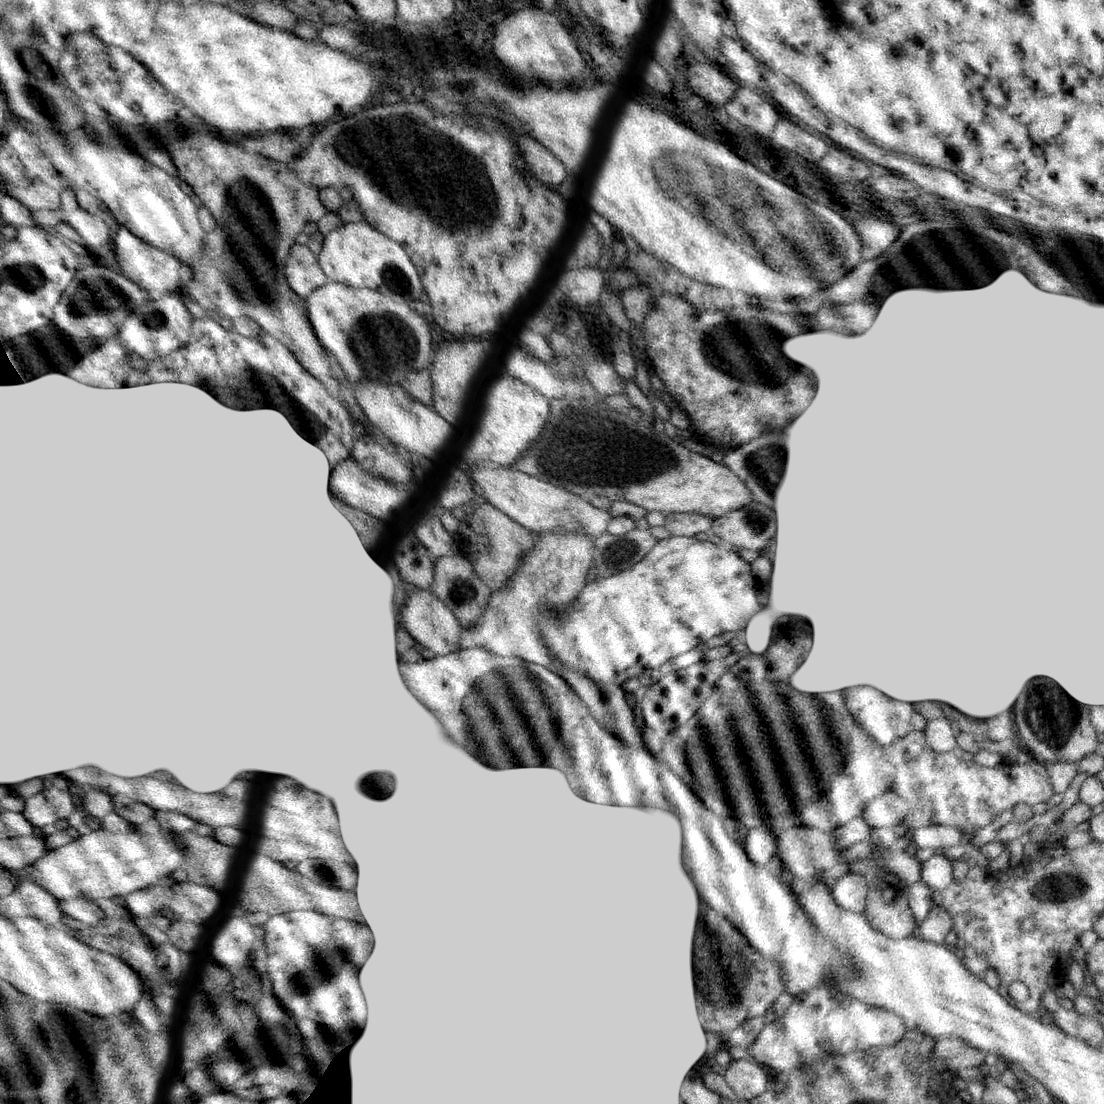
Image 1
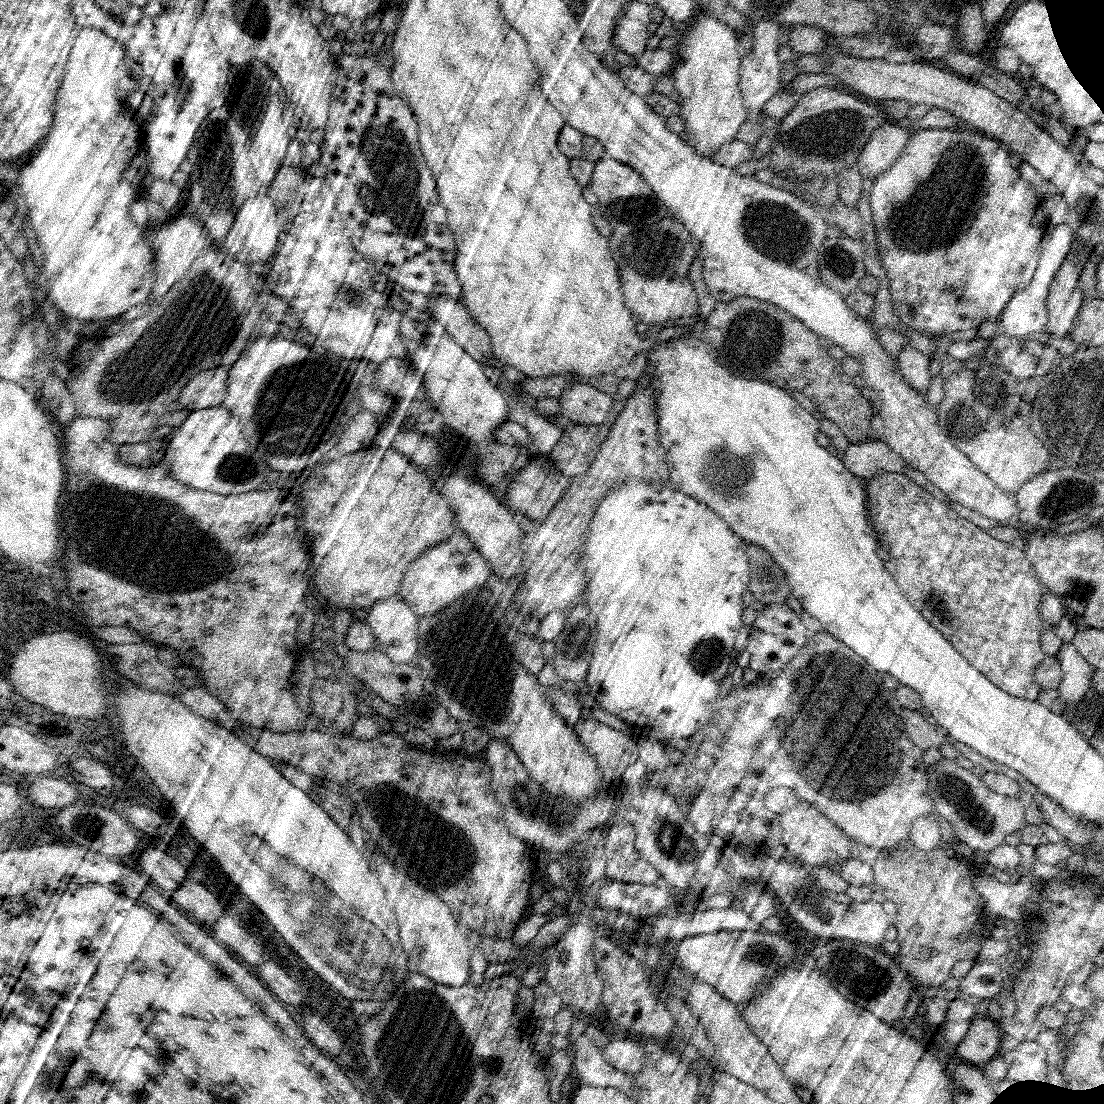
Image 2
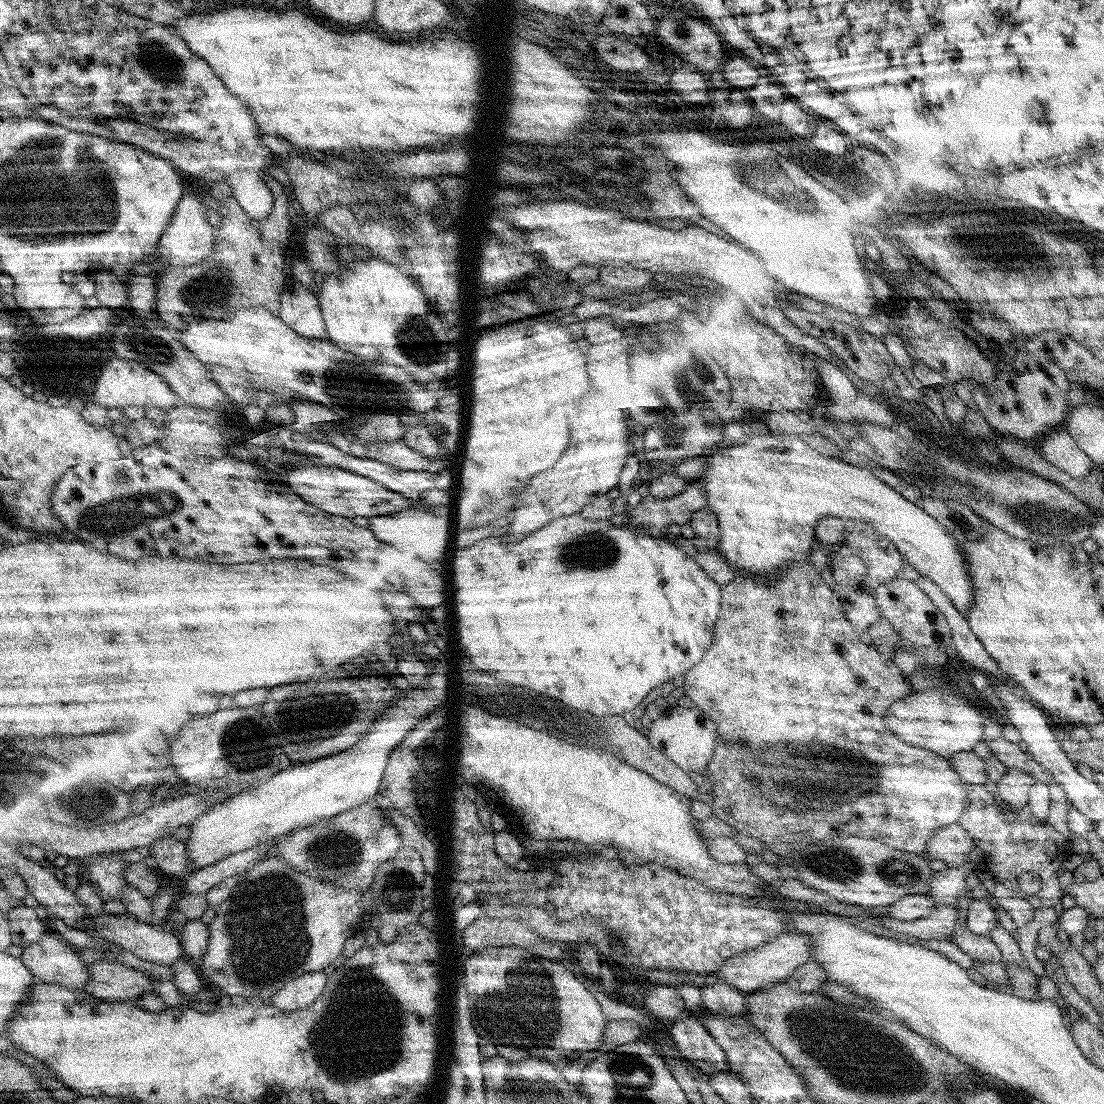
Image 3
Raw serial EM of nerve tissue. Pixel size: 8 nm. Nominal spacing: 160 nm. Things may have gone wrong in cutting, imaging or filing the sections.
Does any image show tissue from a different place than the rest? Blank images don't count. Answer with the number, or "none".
none

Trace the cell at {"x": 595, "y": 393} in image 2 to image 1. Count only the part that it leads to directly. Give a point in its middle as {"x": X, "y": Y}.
{"x": 434, "y": 625}

